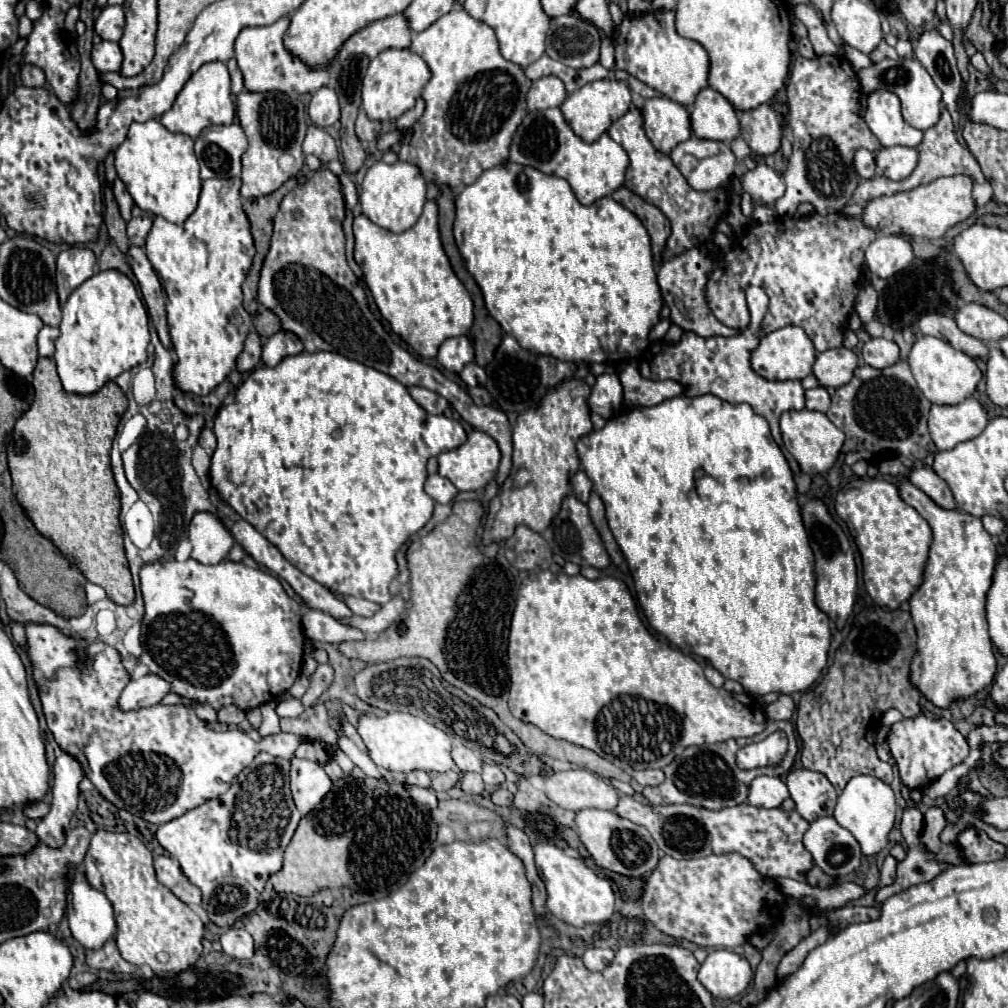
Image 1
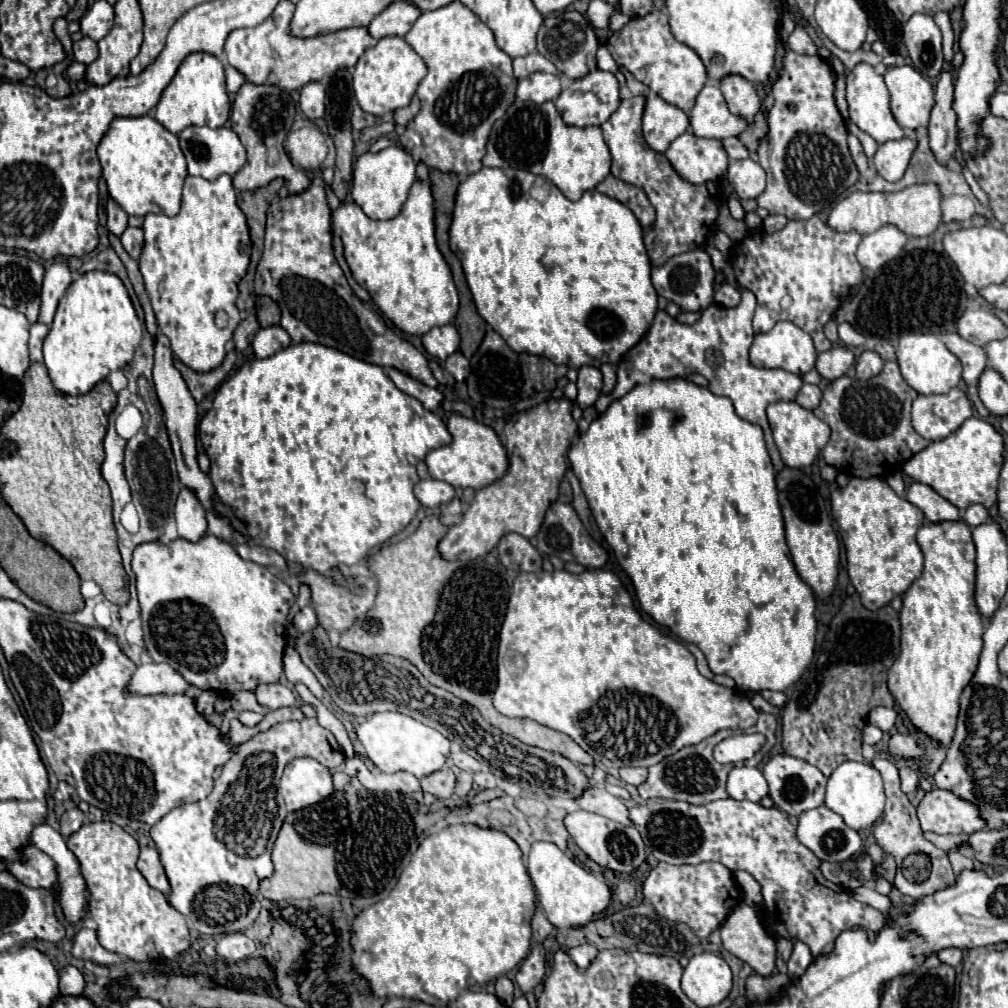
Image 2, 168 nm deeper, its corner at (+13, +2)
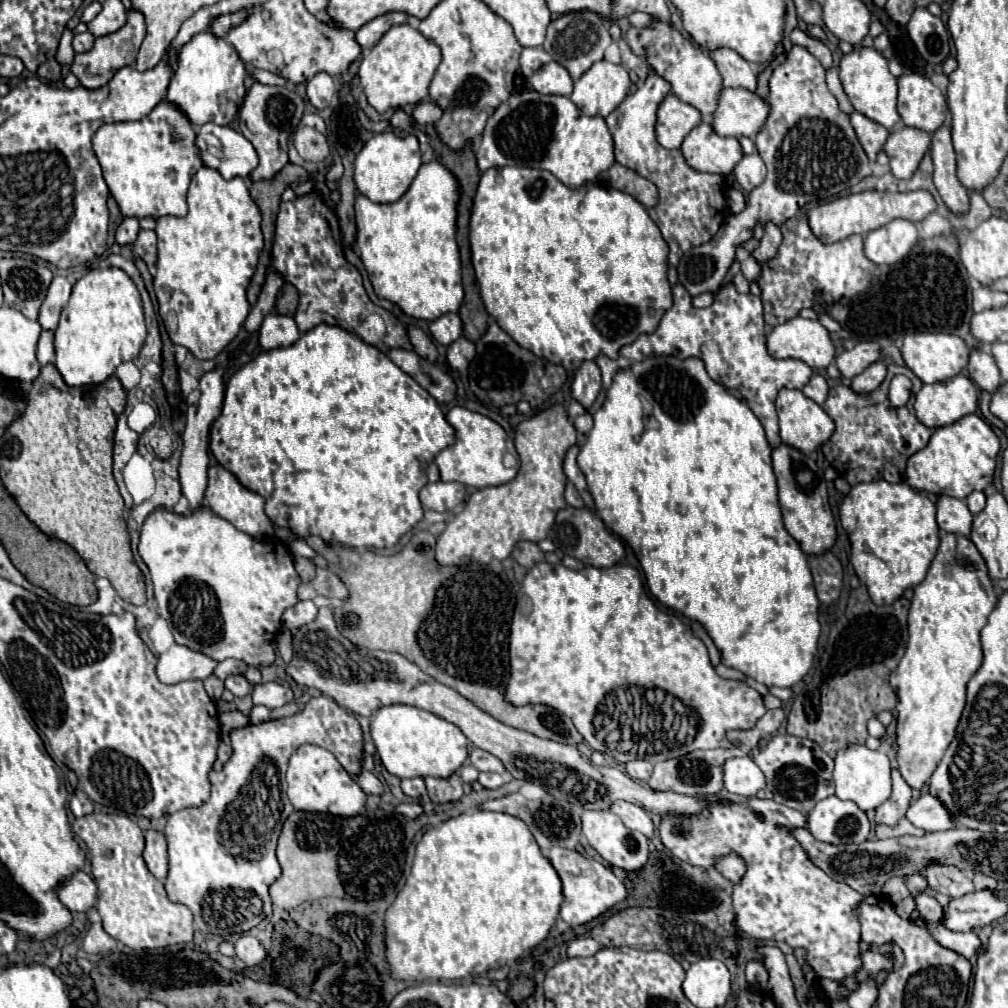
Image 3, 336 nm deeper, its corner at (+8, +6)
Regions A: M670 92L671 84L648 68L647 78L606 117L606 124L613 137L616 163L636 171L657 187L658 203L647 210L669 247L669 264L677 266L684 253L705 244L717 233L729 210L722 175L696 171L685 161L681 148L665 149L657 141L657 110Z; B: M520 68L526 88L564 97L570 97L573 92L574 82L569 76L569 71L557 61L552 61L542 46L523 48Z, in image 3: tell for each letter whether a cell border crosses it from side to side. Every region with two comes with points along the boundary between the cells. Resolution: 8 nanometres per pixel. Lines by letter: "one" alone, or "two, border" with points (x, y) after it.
A: one
B: two, border (551, 61), (543, 64), (531, 76), (525, 79)

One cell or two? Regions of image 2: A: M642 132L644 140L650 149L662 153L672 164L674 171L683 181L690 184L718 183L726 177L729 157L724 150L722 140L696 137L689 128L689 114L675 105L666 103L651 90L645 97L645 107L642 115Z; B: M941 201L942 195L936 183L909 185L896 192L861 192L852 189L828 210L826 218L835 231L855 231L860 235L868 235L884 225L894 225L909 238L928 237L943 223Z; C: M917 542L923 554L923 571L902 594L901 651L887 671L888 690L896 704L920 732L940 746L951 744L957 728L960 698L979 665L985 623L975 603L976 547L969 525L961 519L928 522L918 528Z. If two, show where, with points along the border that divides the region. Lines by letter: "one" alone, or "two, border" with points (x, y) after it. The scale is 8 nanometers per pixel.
A: two, border (689, 129), (682, 132), (662, 153)
B: one
C: one

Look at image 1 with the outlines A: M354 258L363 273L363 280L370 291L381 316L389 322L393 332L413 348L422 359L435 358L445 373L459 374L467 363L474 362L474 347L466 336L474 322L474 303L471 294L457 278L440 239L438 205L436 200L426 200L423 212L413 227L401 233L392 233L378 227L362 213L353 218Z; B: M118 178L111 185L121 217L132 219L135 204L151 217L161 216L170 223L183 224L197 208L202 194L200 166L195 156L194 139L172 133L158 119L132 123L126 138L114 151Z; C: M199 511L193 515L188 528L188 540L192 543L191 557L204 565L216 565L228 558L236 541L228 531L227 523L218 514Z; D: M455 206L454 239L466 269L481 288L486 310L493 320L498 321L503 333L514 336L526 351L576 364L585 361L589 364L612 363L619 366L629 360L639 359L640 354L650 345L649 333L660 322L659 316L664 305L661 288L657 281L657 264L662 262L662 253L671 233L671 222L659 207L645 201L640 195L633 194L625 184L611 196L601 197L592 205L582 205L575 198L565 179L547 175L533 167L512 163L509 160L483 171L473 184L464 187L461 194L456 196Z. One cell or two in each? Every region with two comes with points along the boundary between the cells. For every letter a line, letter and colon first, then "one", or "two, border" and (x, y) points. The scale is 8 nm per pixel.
A: two, border (465, 335), (449, 336), (438, 347), (436, 356)
B: two, border (118, 177), (126, 190), (134, 203)
C: one
D: two, border (611, 196), (626, 206), (642, 223), (649, 235), (652, 256), (657, 263)

